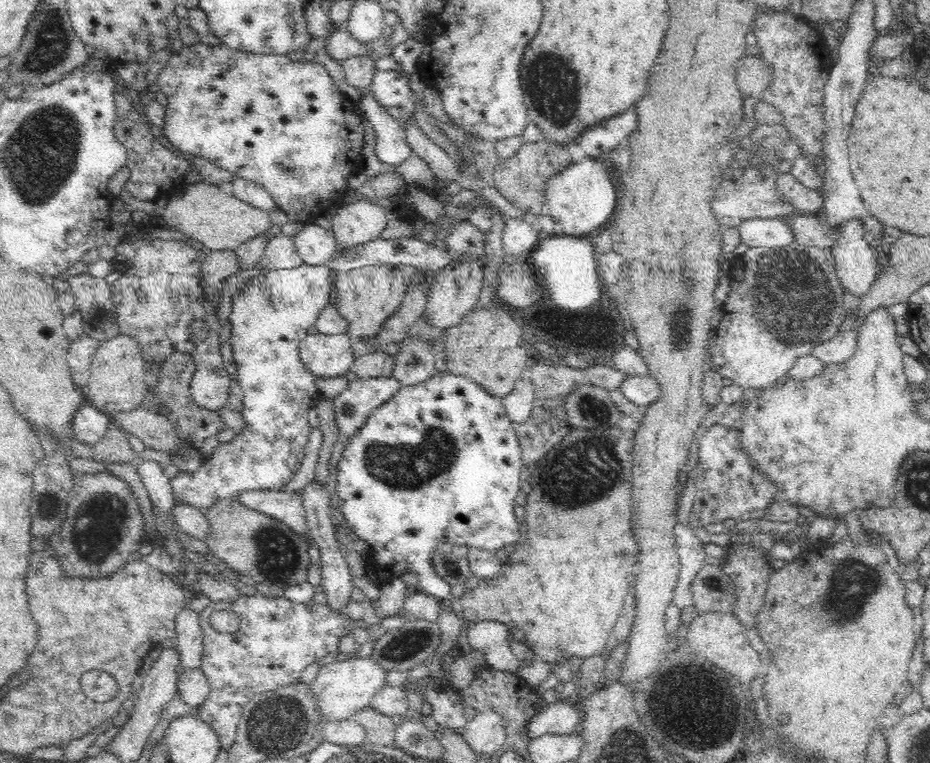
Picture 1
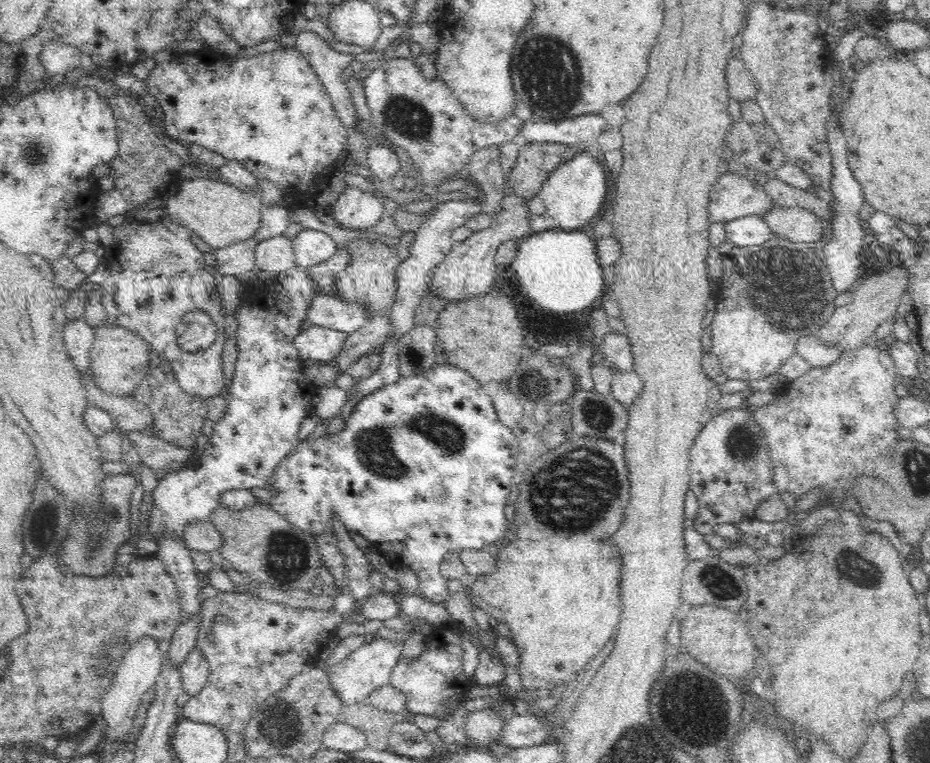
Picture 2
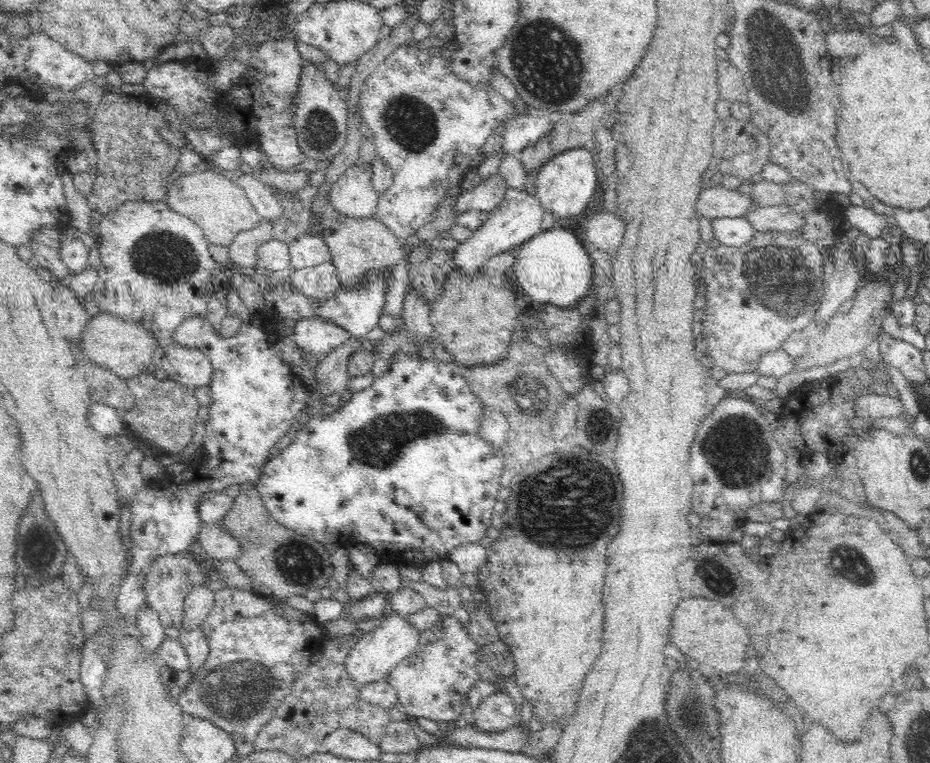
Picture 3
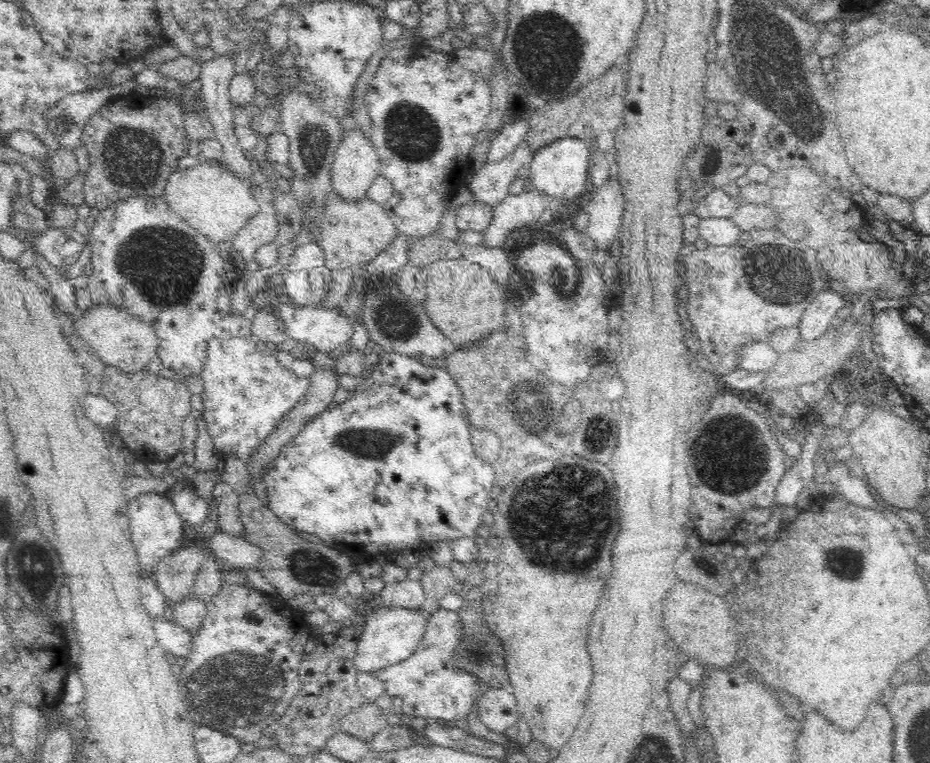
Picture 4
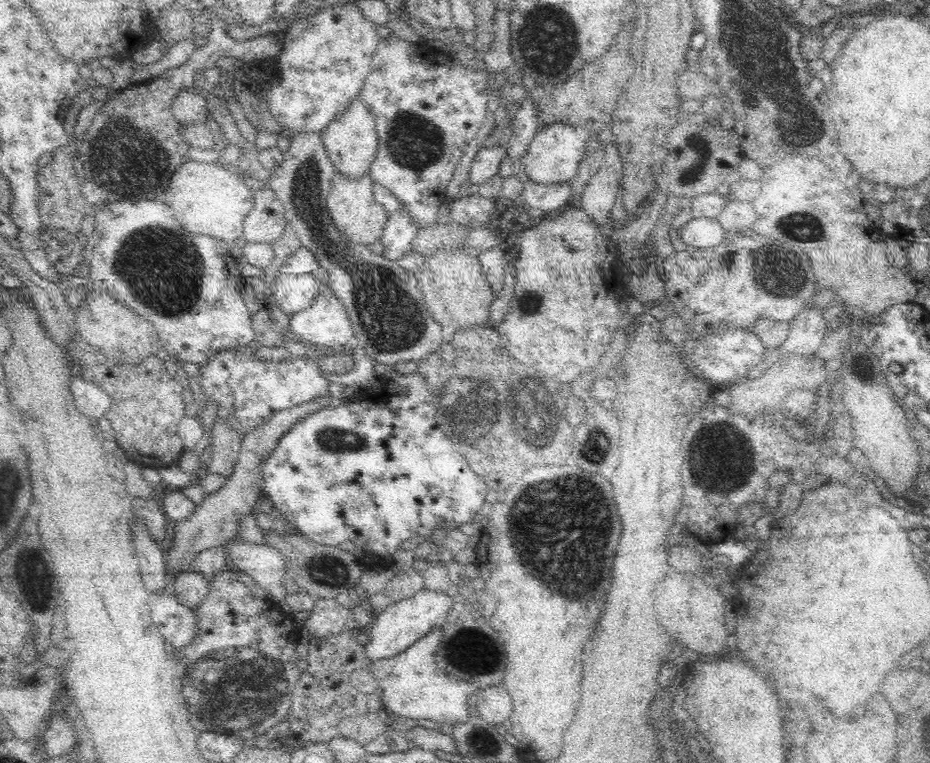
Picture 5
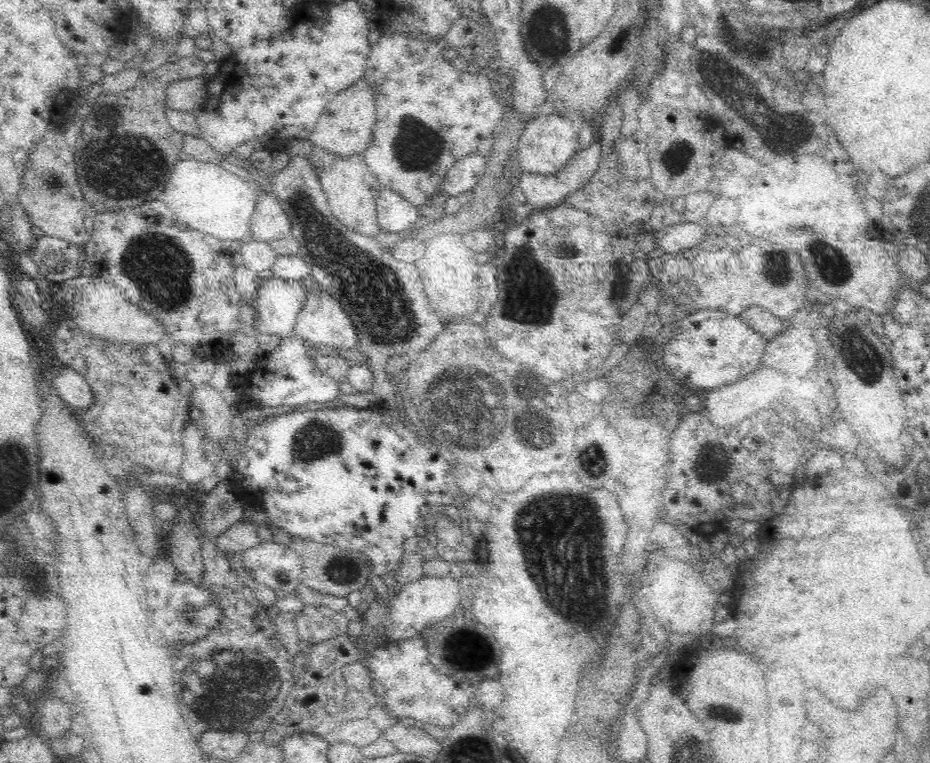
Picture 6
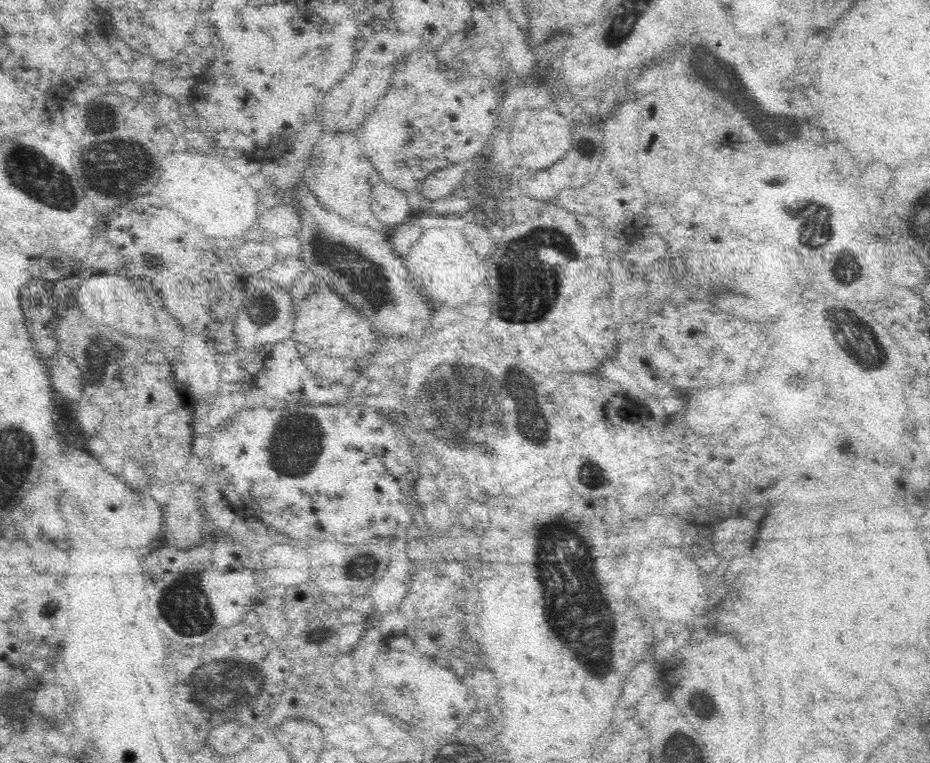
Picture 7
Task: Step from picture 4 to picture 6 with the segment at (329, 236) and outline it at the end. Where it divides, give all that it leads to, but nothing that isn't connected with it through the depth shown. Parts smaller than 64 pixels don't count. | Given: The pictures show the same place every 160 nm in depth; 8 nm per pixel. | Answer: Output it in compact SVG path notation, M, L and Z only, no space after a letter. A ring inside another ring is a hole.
M290 138L285 145L284 154L289 158L300 154L310 161L320 176L320 185L326 193L331 213L344 226L356 233L375 238L381 237L383 233L377 219L376 197L380 194L383 186L368 168L363 153L339 157L330 151L324 152L322 147L311 143L309 139Z

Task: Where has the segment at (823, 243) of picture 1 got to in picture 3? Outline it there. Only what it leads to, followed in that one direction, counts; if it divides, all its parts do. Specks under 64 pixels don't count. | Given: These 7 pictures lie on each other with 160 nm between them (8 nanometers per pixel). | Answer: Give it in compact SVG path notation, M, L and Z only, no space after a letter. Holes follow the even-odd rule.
M789 205L755 206L743 216L757 231L796 233L804 226L804 217Z

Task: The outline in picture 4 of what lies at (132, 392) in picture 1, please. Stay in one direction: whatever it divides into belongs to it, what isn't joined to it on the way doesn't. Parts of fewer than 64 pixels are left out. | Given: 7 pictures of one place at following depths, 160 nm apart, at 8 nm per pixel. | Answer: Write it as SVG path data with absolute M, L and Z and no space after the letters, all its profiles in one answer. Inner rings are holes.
M106 304L104 308L89 308L75 319L75 327L80 337L106 366L116 367L127 373L136 374L145 370L159 349L159 338L152 325L116 306L112 310L108 310Z

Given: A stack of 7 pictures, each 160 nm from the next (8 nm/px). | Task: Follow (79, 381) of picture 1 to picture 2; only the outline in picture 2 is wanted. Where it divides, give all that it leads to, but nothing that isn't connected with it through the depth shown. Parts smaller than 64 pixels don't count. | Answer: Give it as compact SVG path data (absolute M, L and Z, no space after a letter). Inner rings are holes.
M83 316L66 323L63 336L65 347L79 373L90 370L89 350L95 339L94 333L95 330Z

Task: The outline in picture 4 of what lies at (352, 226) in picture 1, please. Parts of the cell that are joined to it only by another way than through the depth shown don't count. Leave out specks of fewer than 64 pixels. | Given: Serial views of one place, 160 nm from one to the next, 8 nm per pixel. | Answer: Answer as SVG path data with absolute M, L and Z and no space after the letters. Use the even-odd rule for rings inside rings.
M354 124L354 127L345 127L343 137L340 139L340 144L335 152L334 164L331 170L332 188L340 197L350 201L359 201L366 198L368 187L374 182L374 179L379 175L380 160L369 134L362 133L362 130Z

